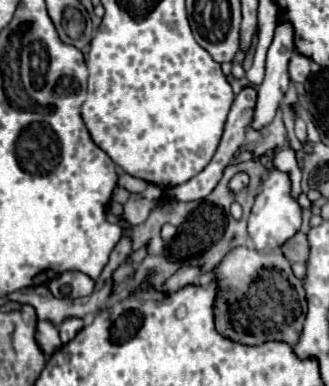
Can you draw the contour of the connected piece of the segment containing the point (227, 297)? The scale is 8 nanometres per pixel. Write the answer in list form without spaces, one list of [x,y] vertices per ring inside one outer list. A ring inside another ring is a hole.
[[[243,245],[231,249],[215,271],[215,279],[219,279],[219,293],[215,299],[217,331],[243,345],[261,345],[271,339],[295,345],[301,337],[305,321],[301,303],[305,293],[301,281],[291,273],[289,267],[289,261],[281,253],[265,255]],[[263,267],[277,269],[265,271]]]

